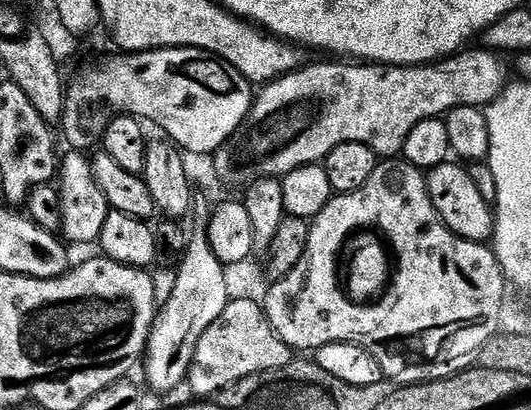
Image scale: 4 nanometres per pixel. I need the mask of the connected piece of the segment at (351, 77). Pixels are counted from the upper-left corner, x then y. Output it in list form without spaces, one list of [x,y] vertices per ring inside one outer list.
[[[462,49],[436,63],[409,67],[391,67],[368,61],[310,62],[296,71],[280,75],[256,92],[253,107],[237,132],[212,156],[213,167],[218,173],[216,176],[225,185],[237,182],[252,185],[259,179],[284,177],[309,163],[320,164],[329,156],[331,149],[335,149],[335,145],[343,145],[343,141],[367,143],[381,157],[396,156],[404,152],[407,137],[411,137],[411,129],[415,129],[419,121],[440,119],[457,106],[488,108],[505,92],[510,79],[509,71],[501,60],[504,58],[493,49],[469,50]]]

